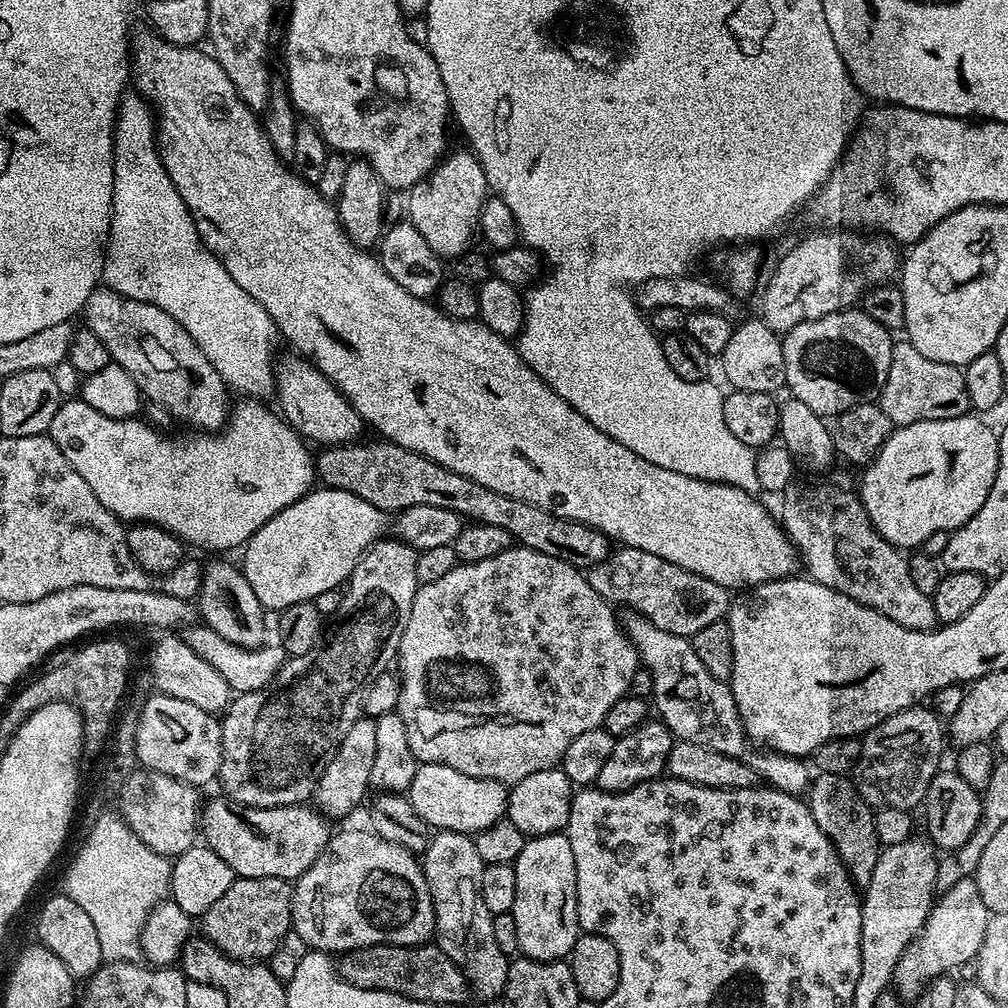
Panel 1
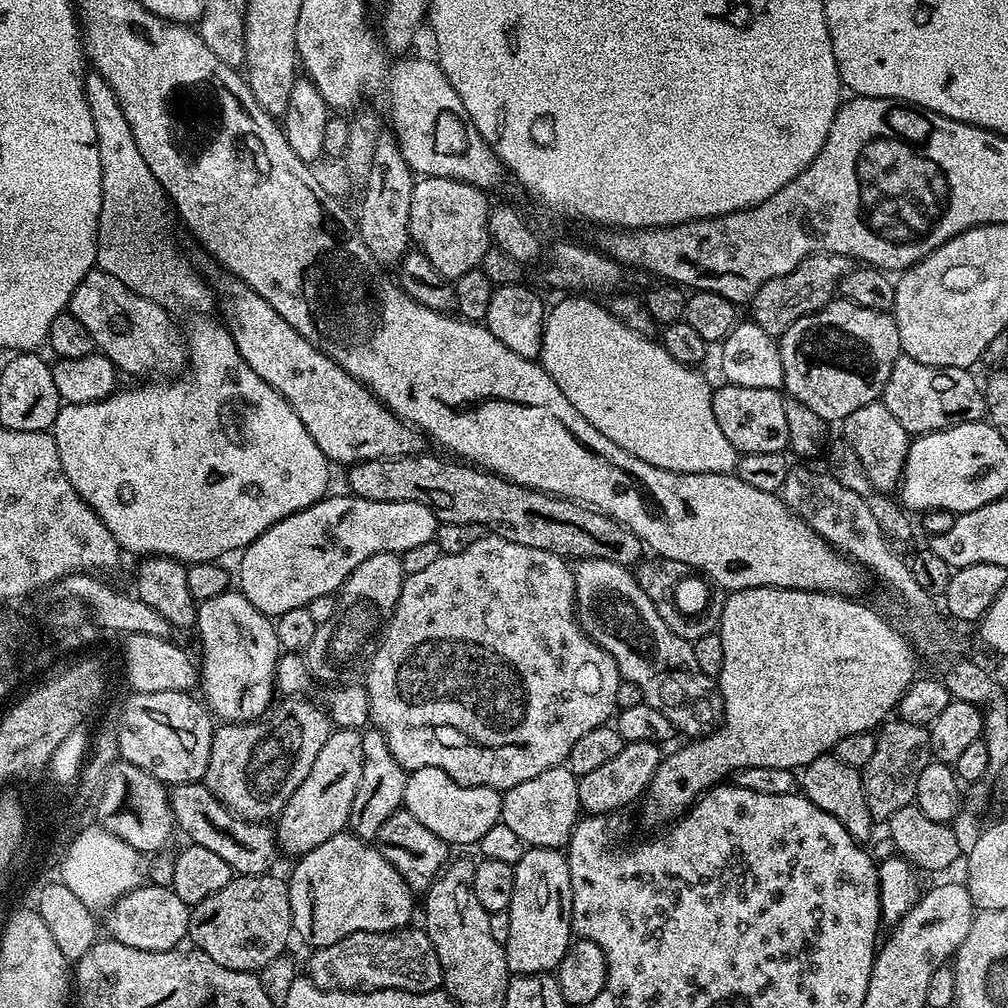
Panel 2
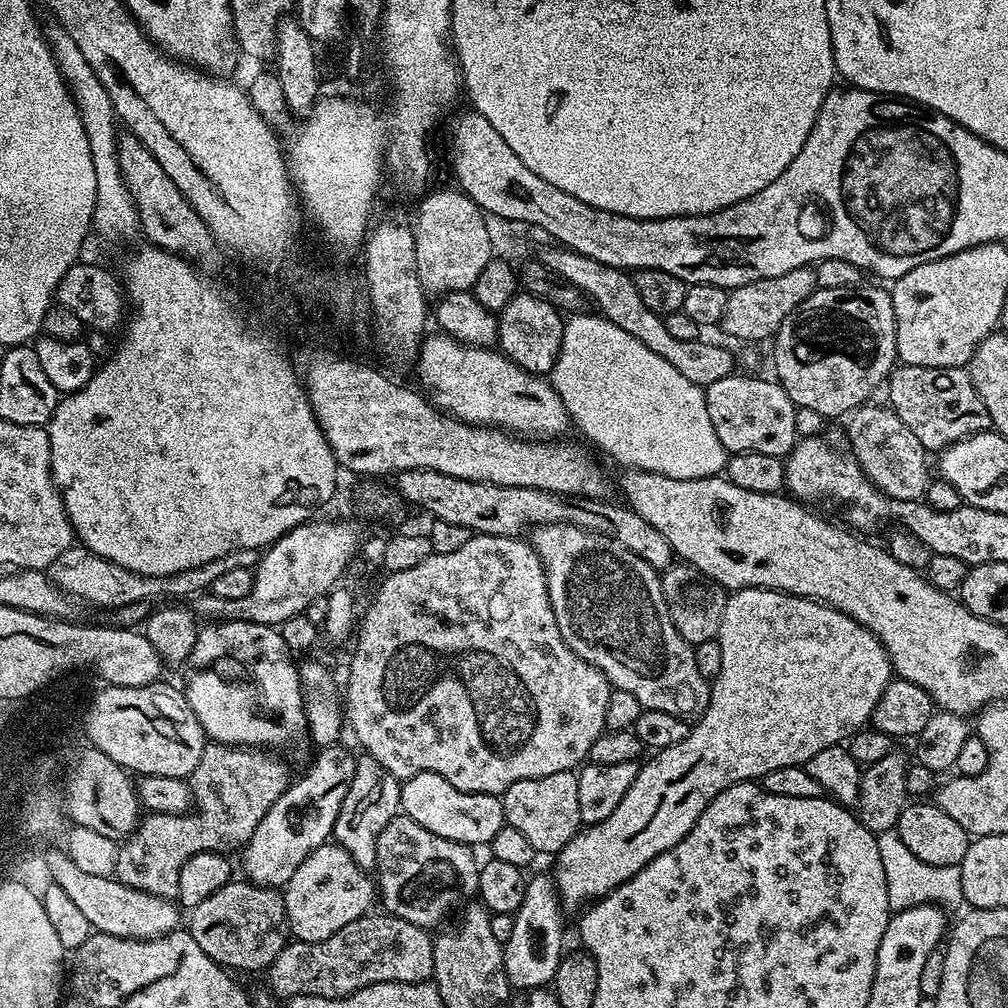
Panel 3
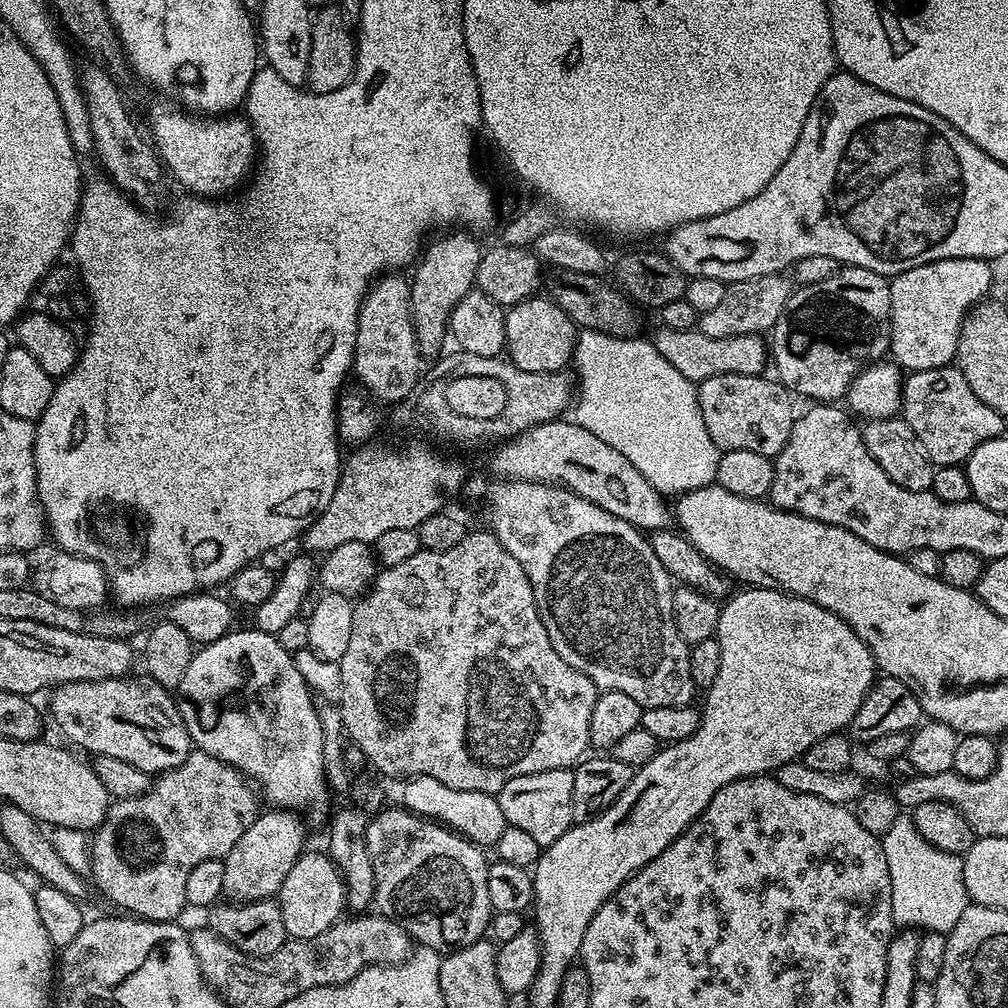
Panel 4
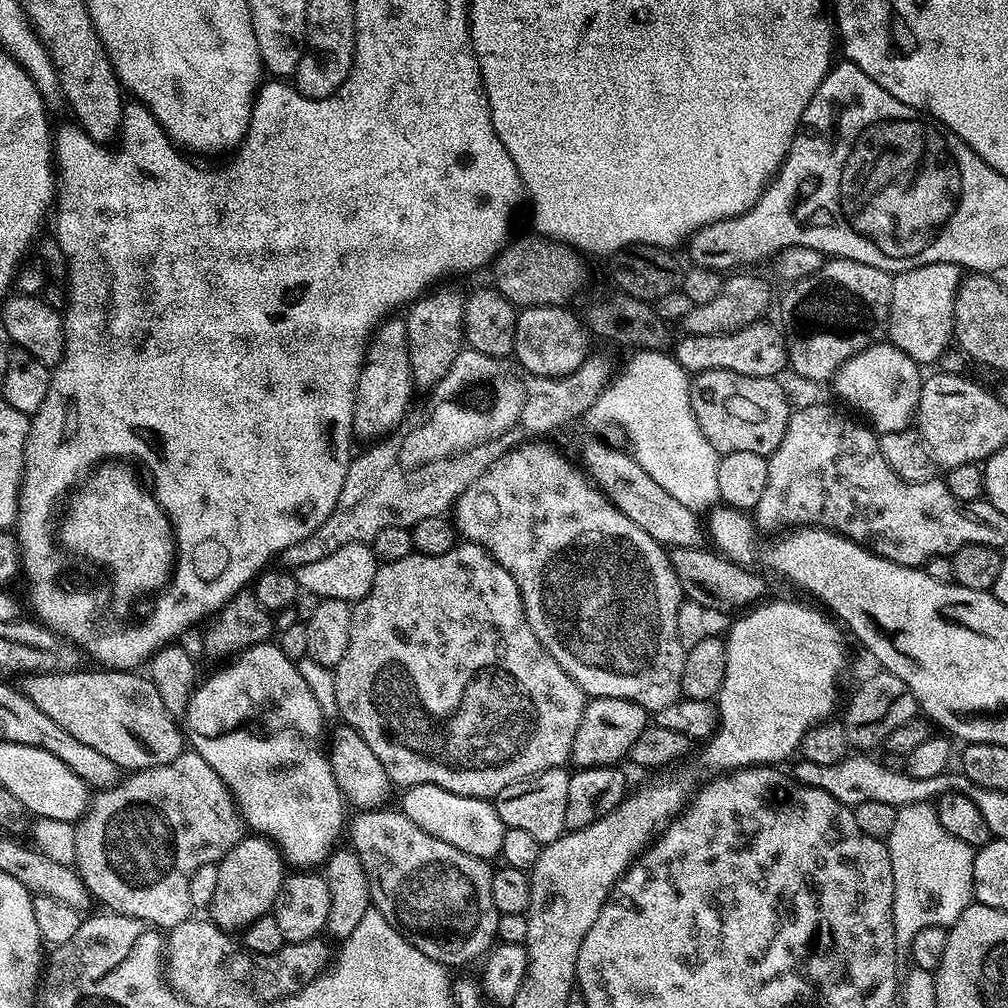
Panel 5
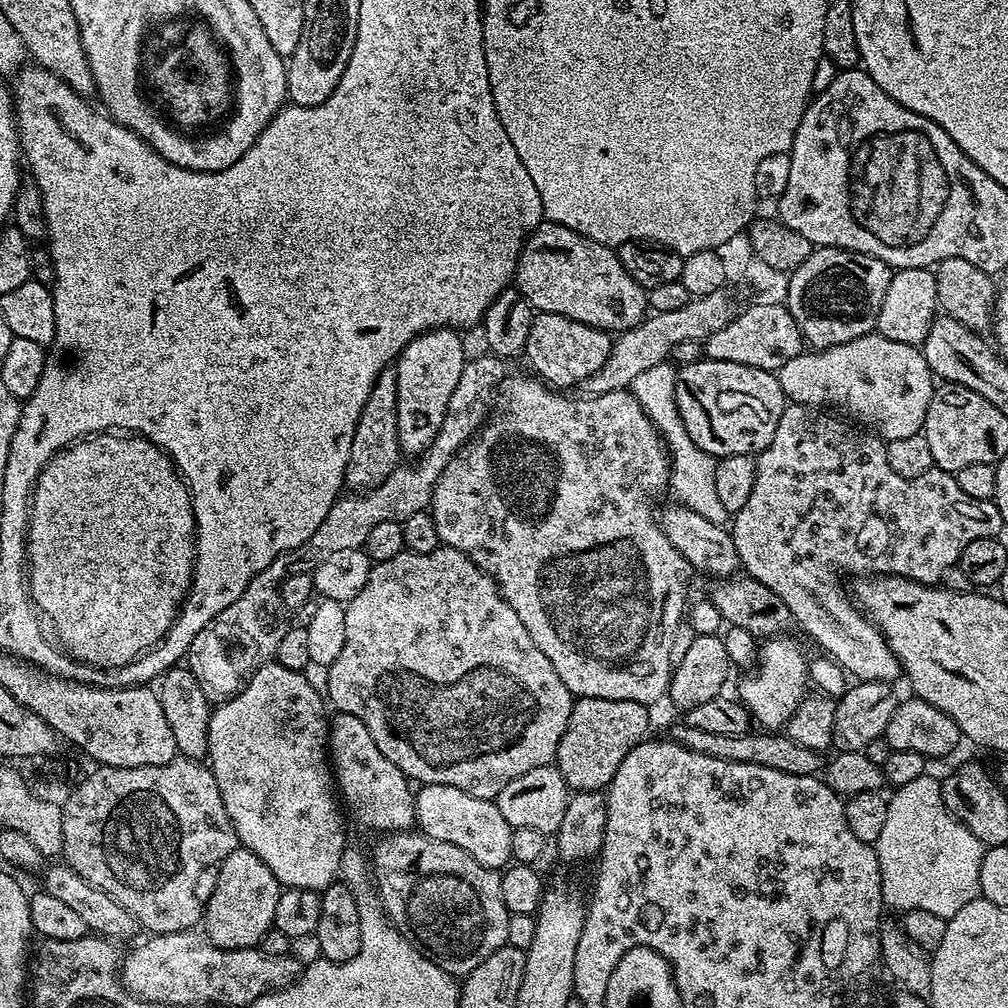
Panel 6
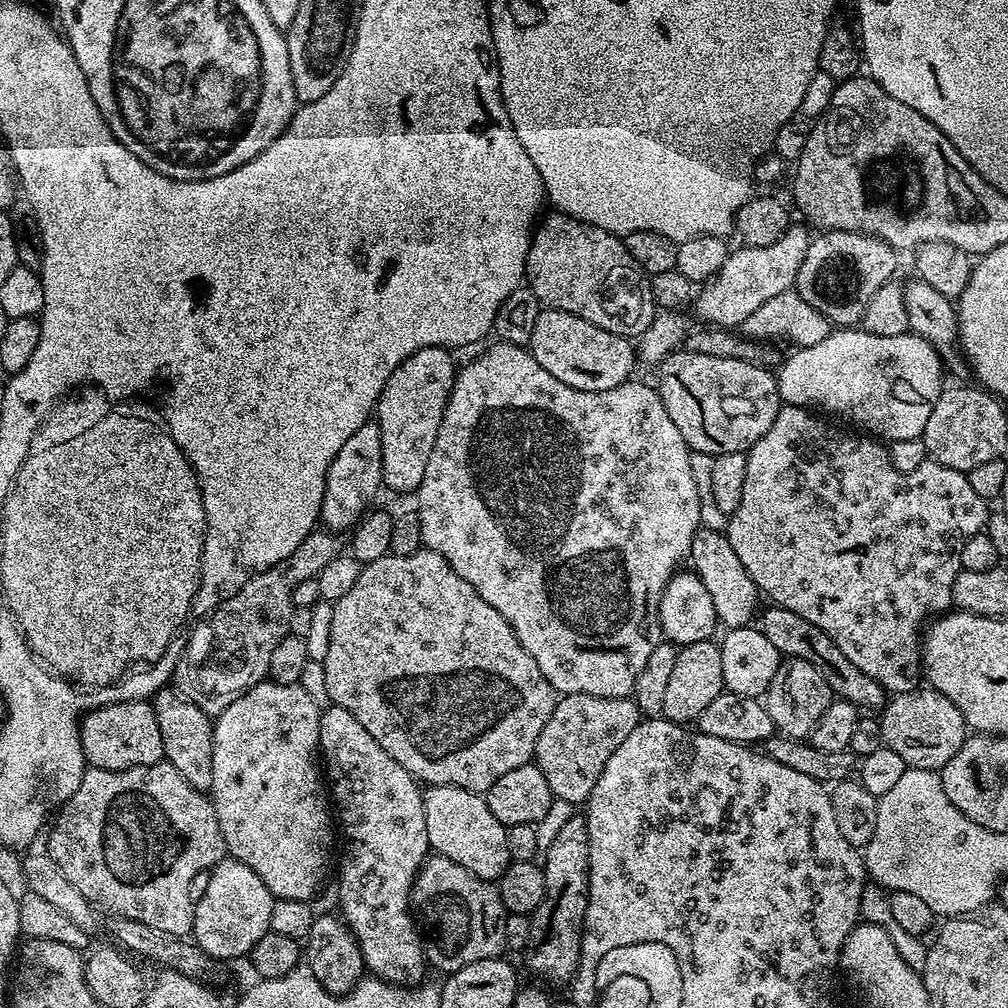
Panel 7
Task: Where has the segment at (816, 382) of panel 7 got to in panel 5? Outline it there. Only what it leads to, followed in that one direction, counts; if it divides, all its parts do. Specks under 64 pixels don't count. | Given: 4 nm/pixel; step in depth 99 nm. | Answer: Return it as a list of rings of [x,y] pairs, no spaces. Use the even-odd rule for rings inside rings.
[[[873,342],[861,352],[856,352],[837,369],[830,380],[831,386],[836,387],[836,392],[853,408],[853,413],[861,412],[865,416],[863,419],[877,433],[903,432],[913,423],[920,397],[920,385],[922,383],[922,368],[915,360],[911,360],[902,350],[898,350],[890,342]]]

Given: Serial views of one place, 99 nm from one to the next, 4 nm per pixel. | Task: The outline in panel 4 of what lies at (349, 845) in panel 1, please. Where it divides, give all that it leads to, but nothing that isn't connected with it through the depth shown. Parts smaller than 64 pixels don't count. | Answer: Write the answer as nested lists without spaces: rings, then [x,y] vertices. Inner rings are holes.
[[[308,850],[300,855],[294,866],[290,866],[290,874],[286,874],[278,893],[282,922],[293,940],[306,940],[322,934],[341,919],[346,908],[344,880],[340,877],[340,871],[337,870],[331,856],[320,852]]]

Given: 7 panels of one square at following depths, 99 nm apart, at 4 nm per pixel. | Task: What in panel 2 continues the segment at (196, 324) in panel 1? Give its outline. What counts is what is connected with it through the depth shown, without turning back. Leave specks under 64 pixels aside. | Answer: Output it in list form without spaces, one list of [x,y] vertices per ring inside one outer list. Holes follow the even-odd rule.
[[[92,70],[85,75],[84,93],[90,106],[90,114],[94,114],[98,154],[102,158],[102,210],[96,235],[96,263],[99,271],[114,274],[118,282],[130,286],[130,290],[142,294],[142,298],[150,298],[169,310],[175,309],[175,304],[181,304],[184,308],[210,307],[213,293],[205,277],[180,253],[180,248],[172,237],[172,224],[168,221],[170,201],[165,196],[164,187],[160,185],[158,178],[150,174],[150,166],[146,166],[146,161],[138,150],[138,142],[134,142],[130,122],[126,120],[126,114],[122,112],[114,90],[110,90],[99,72]]]

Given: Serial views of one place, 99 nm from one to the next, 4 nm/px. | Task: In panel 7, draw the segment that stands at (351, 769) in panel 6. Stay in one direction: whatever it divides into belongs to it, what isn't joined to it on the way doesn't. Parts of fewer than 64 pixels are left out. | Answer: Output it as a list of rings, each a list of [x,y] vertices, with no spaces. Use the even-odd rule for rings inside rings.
[[[328,706],[321,711],[319,751],[326,765],[327,787],[328,784],[332,787],[332,800],[336,803],[337,812],[335,815],[338,817],[339,827],[340,824],[344,827],[344,836],[348,839],[344,857],[340,860],[339,915],[362,950],[365,969],[375,979],[401,986],[419,985],[425,979],[426,961],[422,932],[414,919],[410,901],[412,883],[416,881],[420,867],[430,855],[421,785],[415,776],[398,766],[398,762],[394,762],[394,758],[390,758],[386,750],[377,746],[374,738],[366,734],[366,726],[362,726],[362,722],[358,722],[358,718],[354,718],[354,714],[350,714],[350,710],[345,708]]]

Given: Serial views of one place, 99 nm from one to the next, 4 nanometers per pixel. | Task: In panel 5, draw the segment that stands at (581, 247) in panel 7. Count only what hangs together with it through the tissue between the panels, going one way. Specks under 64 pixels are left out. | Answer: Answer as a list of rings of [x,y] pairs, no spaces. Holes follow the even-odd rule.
[[[531,234],[520,236],[505,244],[504,249],[494,261],[491,269],[495,288],[507,298],[511,304],[520,308],[534,306],[567,305],[584,288],[588,280],[588,272],[584,269],[585,257],[572,245],[562,240],[554,240],[551,236]]]

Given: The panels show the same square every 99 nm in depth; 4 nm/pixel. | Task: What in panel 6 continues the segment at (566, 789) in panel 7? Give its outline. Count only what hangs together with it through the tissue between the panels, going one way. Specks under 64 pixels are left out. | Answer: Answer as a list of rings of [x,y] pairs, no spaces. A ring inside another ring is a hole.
[[[581,696],[573,703],[570,722],[558,742],[554,761],[572,792],[607,789],[614,774],[618,774],[618,766],[622,766],[622,758],[649,735],[648,712],[649,705],[629,700]]]

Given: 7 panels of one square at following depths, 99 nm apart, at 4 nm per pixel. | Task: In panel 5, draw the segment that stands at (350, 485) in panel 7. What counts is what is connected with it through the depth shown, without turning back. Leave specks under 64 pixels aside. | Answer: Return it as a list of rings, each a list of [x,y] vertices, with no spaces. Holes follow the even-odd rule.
[[[396,318],[385,321],[373,335],[365,352],[364,365],[360,370],[359,382],[356,384],[355,410],[352,419],[353,435],[360,441],[376,442],[395,433],[402,425],[401,422],[408,410],[414,385],[412,371],[409,366],[408,330],[403,319]]]

